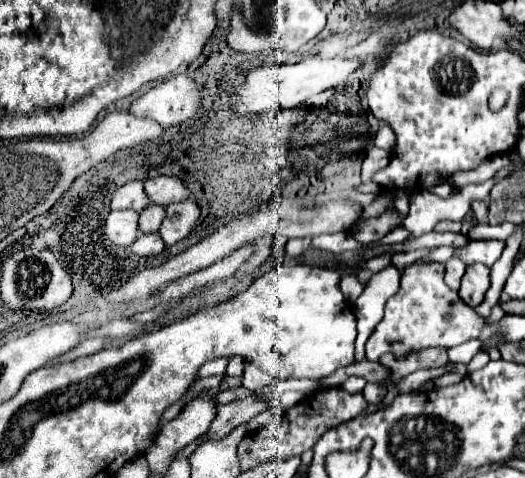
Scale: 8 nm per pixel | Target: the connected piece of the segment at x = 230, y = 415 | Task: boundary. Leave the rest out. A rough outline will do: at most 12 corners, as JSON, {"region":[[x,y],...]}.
{"region":[[258,393],[244,401],[218,405],[208,431],[222,439],[234,427],[266,411],[270,403]]}

